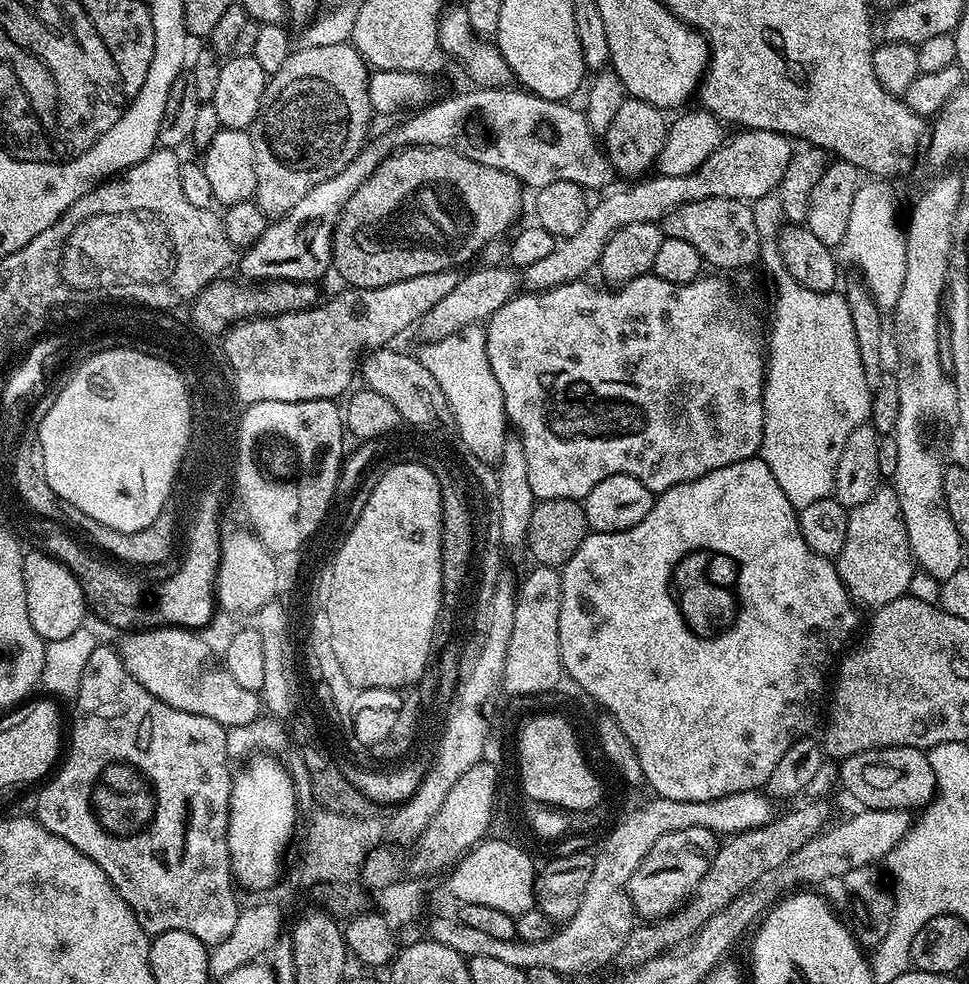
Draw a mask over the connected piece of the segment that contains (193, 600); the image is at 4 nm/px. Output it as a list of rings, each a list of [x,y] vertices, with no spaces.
[[[208,488],[199,496],[197,513],[187,525],[188,549],[182,553],[180,569],[163,581],[160,587],[160,613],[164,624],[189,630],[200,630],[203,624],[212,620],[212,612],[217,611],[216,575],[219,570],[220,542],[218,534],[219,488]]]

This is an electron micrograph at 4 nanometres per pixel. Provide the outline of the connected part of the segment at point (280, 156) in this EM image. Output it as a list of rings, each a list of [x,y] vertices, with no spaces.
[[[349,41],[330,45],[322,45],[316,42],[312,46],[300,50],[299,48],[295,49],[288,54],[286,61],[284,61],[278,72],[310,72],[310,76],[308,78],[306,76],[304,78],[292,78],[292,80],[286,78],[284,94],[280,98],[264,98],[261,102],[260,112],[250,127],[252,141],[254,142],[254,174],[256,175],[256,195],[254,199],[258,207],[269,218],[282,217],[282,210],[287,210],[288,212],[294,210],[294,206],[298,206],[298,202],[302,202],[302,198],[306,198],[306,194],[310,194],[310,190],[314,190],[314,186],[334,178],[334,174],[338,174],[338,170],[342,170],[347,166],[361,152],[361,149],[364,148],[366,141],[369,139],[368,123],[374,119],[370,94],[368,93],[370,68],[361,57],[360,52]]]

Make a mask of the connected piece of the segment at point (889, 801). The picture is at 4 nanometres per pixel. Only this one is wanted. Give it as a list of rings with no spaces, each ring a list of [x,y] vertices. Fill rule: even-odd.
[[[892,745],[889,748],[868,749],[841,759],[838,766],[841,786],[860,803],[861,809],[920,810],[930,804],[938,792],[928,753],[922,748]]]

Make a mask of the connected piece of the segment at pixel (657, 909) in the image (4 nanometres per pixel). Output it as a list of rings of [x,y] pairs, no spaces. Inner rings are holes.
[[[686,829],[658,838],[627,884],[635,915],[640,918],[649,916],[649,921],[659,922],[678,911],[692,897],[707,874],[717,847],[717,837],[710,829]]]

